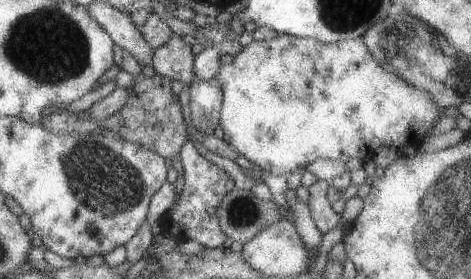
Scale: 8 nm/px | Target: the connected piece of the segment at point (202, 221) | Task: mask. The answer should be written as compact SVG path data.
M185 141L182 144L179 159L184 171L183 188L177 202L171 205L161 216L161 232L166 232L176 238L178 242L195 240L205 249L222 248L229 250L232 240L228 239L220 229L216 206L221 197L234 187L231 177L223 169L219 169L216 165L201 157L191 141Z

